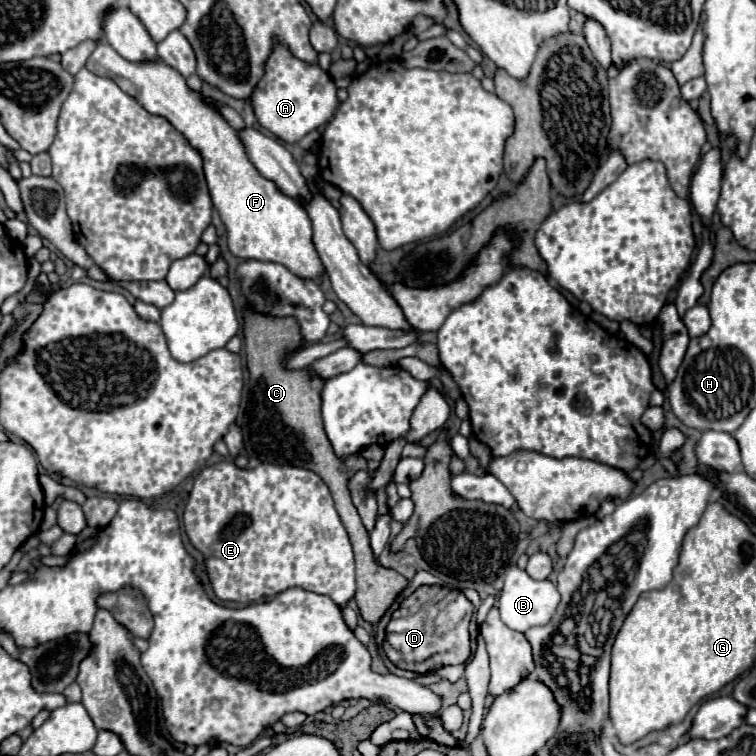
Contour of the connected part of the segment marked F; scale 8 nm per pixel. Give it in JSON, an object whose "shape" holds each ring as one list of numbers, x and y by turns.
{"shape":[[100,42,90,54,86,68,98,76,112,78,124,92,134,96,148,112,168,118,204,158,204,172,214,208,218,210,226,232,228,248,238,258,268,260,286,266,292,274,304,280,316,280,324,274,320,256,312,244,312,224,306,210,284,196,274,182,262,178,250,164,236,130,210,106,202,102,200,92,192,92,186,80,168,64,132,64,122,60,110,44]]}

